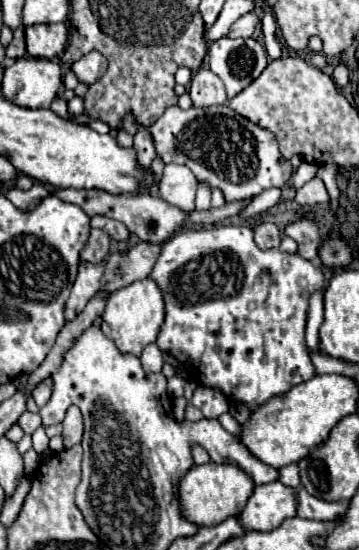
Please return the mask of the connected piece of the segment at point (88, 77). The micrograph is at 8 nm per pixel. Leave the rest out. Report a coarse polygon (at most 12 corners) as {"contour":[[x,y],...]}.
{"contour":[[100,52],[72,64],[80,82],[94,84],[108,68]]}

